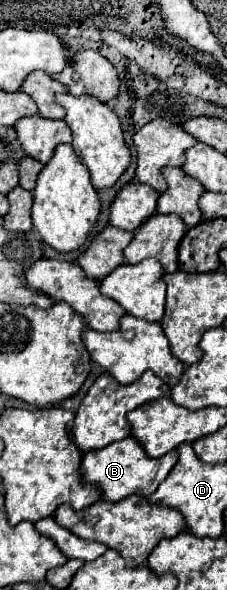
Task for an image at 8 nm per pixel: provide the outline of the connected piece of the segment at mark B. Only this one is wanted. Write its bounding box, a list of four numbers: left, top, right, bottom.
[82,437,178,503]

